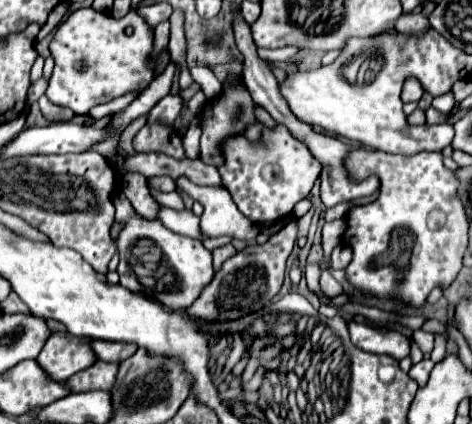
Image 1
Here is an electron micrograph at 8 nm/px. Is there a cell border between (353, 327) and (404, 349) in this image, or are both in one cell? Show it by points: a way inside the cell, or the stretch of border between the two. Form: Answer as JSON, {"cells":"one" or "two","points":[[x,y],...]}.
{"cells":"one","points":[[373,338]]}

